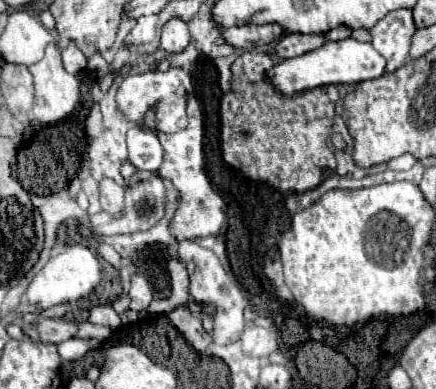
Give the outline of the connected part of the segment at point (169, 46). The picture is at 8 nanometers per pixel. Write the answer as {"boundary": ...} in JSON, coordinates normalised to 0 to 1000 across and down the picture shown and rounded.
{"boundary":[[[394,49],[376,64],[372,75],[372,100],[367,100],[367,121],[385,136],[413,136],[431,121],[436,111],[436,85],[431,85],[431,64],[413,49]]]}

